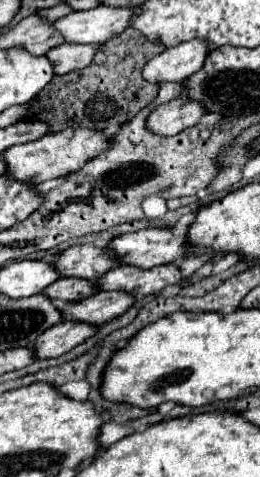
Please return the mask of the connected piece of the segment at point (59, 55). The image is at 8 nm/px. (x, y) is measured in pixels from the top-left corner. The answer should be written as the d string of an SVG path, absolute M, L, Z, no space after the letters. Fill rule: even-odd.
M62 44L58 48L52 48L46 56L54 64L56 74L66 74L70 70L90 66L98 50L102 50L102 44Z

